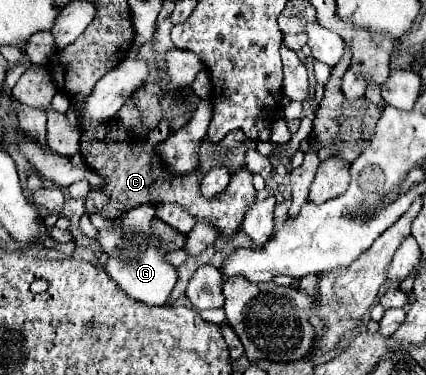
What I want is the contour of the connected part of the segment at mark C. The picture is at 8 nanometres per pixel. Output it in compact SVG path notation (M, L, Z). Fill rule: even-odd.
M150 82L142 86L142 97L133 95L134 104L142 116L142 132L134 132L126 128L118 120L110 120L108 128L102 128L104 122L82 122L82 138L80 138L80 154L86 162L86 166L96 172L104 182L102 192L106 194L108 202L106 208L102 208L104 218L116 218L118 214L124 214L140 204L162 204L162 202L176 202L182 204L192 216L198 220L208 220L216 224L220 234L230 236L234 234L244 218L246 208L254 202L254 186L252 186L252 174L250 172L234 172L230 178L230 184L224 192L218 196L206 198L200 192L200 172L194 170L190 174L172 174L168 168L164 168L162 154L158 150L158 144L152 148L154 152L144 150L144 138L150 134L152 128L158 126L162 120L162 102L164 102L164 90L158 82Z

